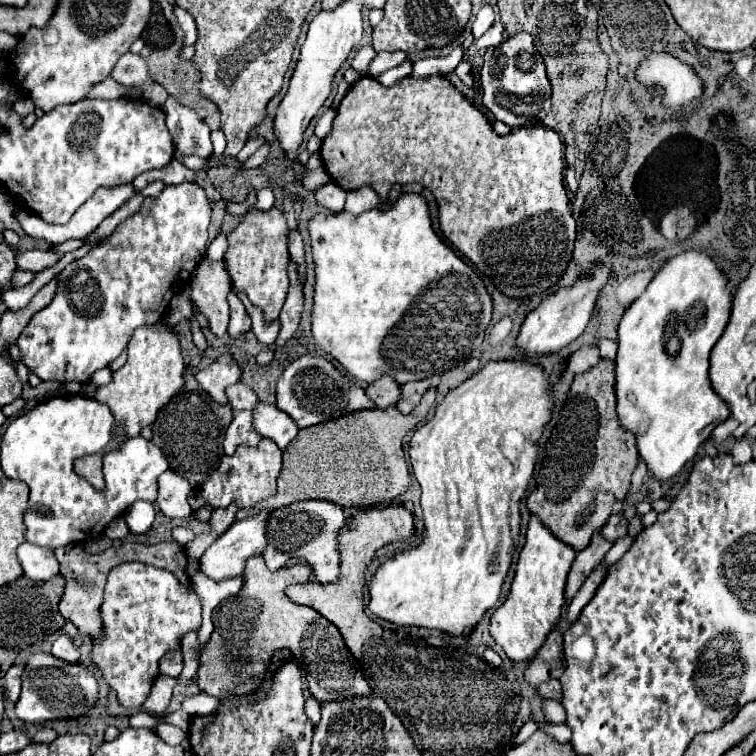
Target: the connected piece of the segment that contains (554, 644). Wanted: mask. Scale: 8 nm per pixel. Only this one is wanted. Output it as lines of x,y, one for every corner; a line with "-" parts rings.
552,630
548,640
544,642
544,646
540,648
540,652
534,656
534,660
530,662
530,666
524,672
524,678
528,684
532,684
536,688
542,682
548,682
552,678
562,676
562,672
566,668
562,644
564,644
562,632

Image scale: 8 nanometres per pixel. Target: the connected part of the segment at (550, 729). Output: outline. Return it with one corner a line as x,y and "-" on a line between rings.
542,722
540,728
542,728
546,734
554,736
558,742
568,742
568,740
570,740
570,734
572,734
566,724
556,724
556,726
554,726
554,724
544,724
544,722

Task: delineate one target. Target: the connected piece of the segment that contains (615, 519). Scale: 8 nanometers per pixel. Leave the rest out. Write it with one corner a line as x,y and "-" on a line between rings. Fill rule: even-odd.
614,512
608,522
604,524
602,528
602,534
604,538
608,540
618,540
622,536
626,536
626,528
628,528
628,520
622,516
622,512

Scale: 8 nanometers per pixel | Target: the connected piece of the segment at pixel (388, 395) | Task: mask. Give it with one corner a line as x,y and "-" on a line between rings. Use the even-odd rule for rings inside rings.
382,376
366,388
366,394
376,402
376,408
396,406
400,400
400,384
396,384
390,376

